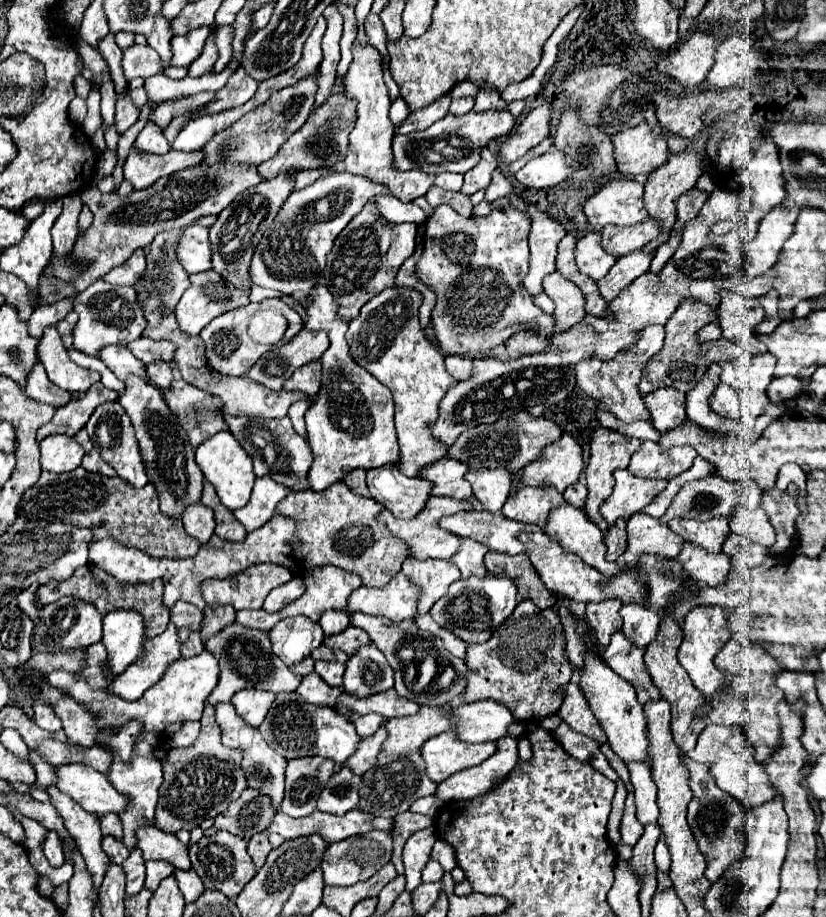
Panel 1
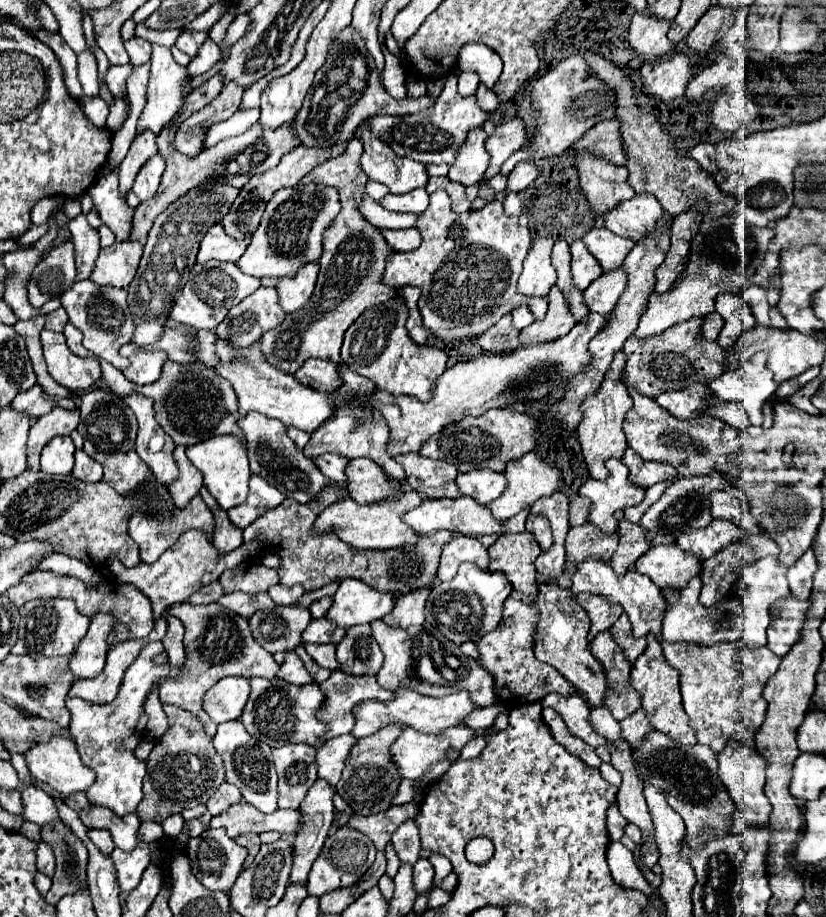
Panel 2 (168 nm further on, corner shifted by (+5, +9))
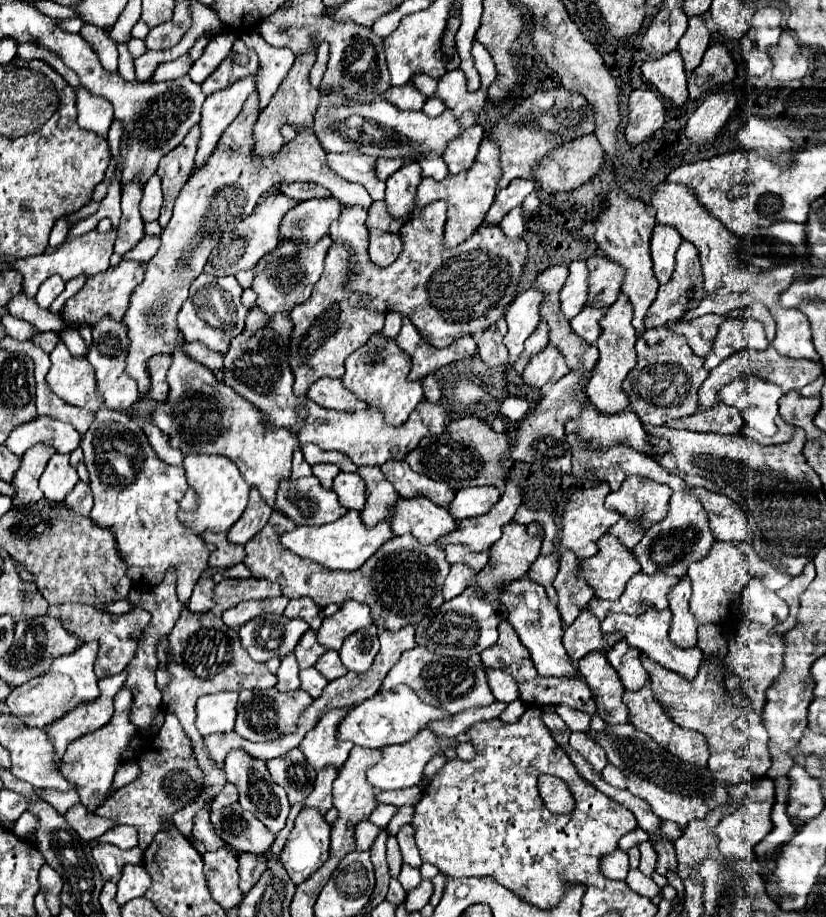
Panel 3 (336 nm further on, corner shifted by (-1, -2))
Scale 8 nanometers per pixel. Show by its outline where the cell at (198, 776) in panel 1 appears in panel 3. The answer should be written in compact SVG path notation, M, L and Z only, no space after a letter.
M174 714L166 716L164 726L144 746L138 756L138 766L140 776L128 786L114 792L102 806L96 808L96 814L110 818L116 824L134 826L138 830L138 846L146 850L162 828L160 818L172 818L178 808L184 808L202 790L202 772L198 764L194 764L190 740L182 732L182 726Z

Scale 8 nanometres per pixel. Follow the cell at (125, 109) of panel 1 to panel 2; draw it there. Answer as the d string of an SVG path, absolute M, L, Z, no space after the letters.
M112 65L106 75L106 83L110 93L116 99L124 99L124 89L126 89L126 79L132 73L132 65Z

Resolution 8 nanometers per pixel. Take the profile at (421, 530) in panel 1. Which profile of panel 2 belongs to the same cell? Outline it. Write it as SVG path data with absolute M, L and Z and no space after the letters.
M412 489L406 491L404 497L398 497L396 501L382 501L380 505L362 505L352 499L344 499L330 505L318 515L314 523L314 531L324 533L332 529L336 535L340 535L344 543L352 545L354 549L398 549L404 545L416 545L420 539L420 533L416 533L410 525L406 525L402 521L402 515L418 507L422 501L424 499L420 497L420 493Z

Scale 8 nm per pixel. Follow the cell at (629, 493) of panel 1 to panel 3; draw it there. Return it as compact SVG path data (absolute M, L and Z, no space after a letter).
M600 484L596 488L588 488L588 490L578 490L570 496L570 500L564 506L562 512L562 532L560 532L560 548L562 550L570 550L578 556L578 560L586 560L590 556L594 556L596 542L600 536L606 534L606 530L618 522L618 516L614 516L614 512L604 508L604 498L610 492L608 484Z

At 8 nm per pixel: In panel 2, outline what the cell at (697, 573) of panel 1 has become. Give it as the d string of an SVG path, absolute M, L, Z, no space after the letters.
M668 543L648 549L636 561L636 571L648 575L660 589L682 589L692 577L702 575L704 563L698 557L692 557L692 553L682 551L676 543Z

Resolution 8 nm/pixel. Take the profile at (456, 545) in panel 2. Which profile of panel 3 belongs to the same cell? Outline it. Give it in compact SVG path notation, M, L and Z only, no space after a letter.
M454 564L446 582L444 582L444 590L442 590L444 600L452 600L458 594L462 594L466 588L476 586L474 578L476 578L476 574L466 564Z

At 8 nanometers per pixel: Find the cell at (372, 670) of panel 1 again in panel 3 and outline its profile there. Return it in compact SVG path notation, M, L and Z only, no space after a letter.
M368 626L350 634L340 648L342 664L348 670L358 672L358 674L366 672L372 666L376 654L378 654L378 628L376 626Z

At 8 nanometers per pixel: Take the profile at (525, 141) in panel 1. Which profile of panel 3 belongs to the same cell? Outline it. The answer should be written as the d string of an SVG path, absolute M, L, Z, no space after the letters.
M482 140L480 150L476 154L474 164L454 176L446 176L444 180L434 180L434 178L422 178L416 190L416 198L414 198L414 206L416 208L424 208L430 202L436 200L444 200L448 206L448 222L444 226L444 246L454 248L458 244L462 244L468 236L472 236L472 232L482 224L484 214L488 212L490 204L494 202L494 196L498 192L498 148L494 148L492 140Z

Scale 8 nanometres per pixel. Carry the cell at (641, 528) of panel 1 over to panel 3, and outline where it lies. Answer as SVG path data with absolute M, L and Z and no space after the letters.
M610 534L598 540L598 554L584 560L576 570L578 578L594 588L594 598L598 600L616 600L636 572L640 572L640 564L632 552L622 548L622 542Z

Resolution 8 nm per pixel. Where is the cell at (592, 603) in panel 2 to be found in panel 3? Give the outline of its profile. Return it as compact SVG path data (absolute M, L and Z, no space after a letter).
M582 610L580 616L564 630L562 644L570 656L570 660L578 662L588 652L602 652L606 654L616 642L608 642L606 634L600 630L600 622L594 620L594 614Z

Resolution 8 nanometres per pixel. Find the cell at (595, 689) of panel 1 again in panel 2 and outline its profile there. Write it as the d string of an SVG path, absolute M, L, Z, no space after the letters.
M540 583L540 593L534 601L540 609L540 625L536 629L536 657L558 669L588 701L590 707L606 707L604 697L608 691L608 677L600 661L590 653L590 617L576 605L574 595L554 583Z

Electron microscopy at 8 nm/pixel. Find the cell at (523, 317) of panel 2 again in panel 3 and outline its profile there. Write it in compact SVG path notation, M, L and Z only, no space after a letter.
M534 288L520 294L506 312L508 322L508 334L504 336L504 346L508 348L508 362L514 364L522 350L526 338L536 330L540 318L538 318L538 304L542 302L542 292L534 292Z

